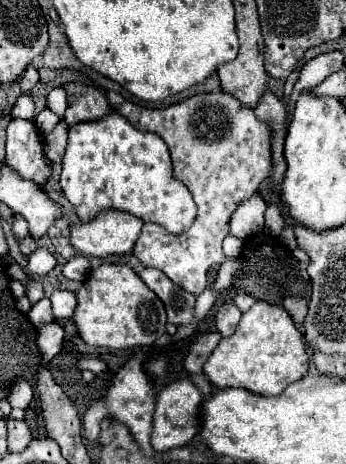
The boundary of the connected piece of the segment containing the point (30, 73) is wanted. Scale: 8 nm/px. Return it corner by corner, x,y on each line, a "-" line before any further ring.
27,67
25,69
25,73
23,73
23,77
21,77
21,81
19,81
19,85
21,85
21,91
31,91
35,85
37,85
37,81
39,81
39,73
37,73
37,69
35,67

